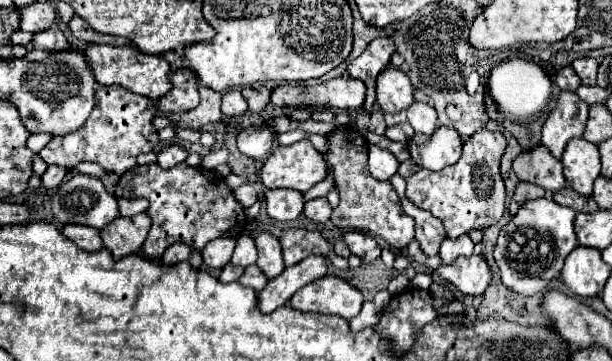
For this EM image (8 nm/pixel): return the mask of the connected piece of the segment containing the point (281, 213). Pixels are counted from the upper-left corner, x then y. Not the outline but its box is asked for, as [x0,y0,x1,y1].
[267,190,303,220]

